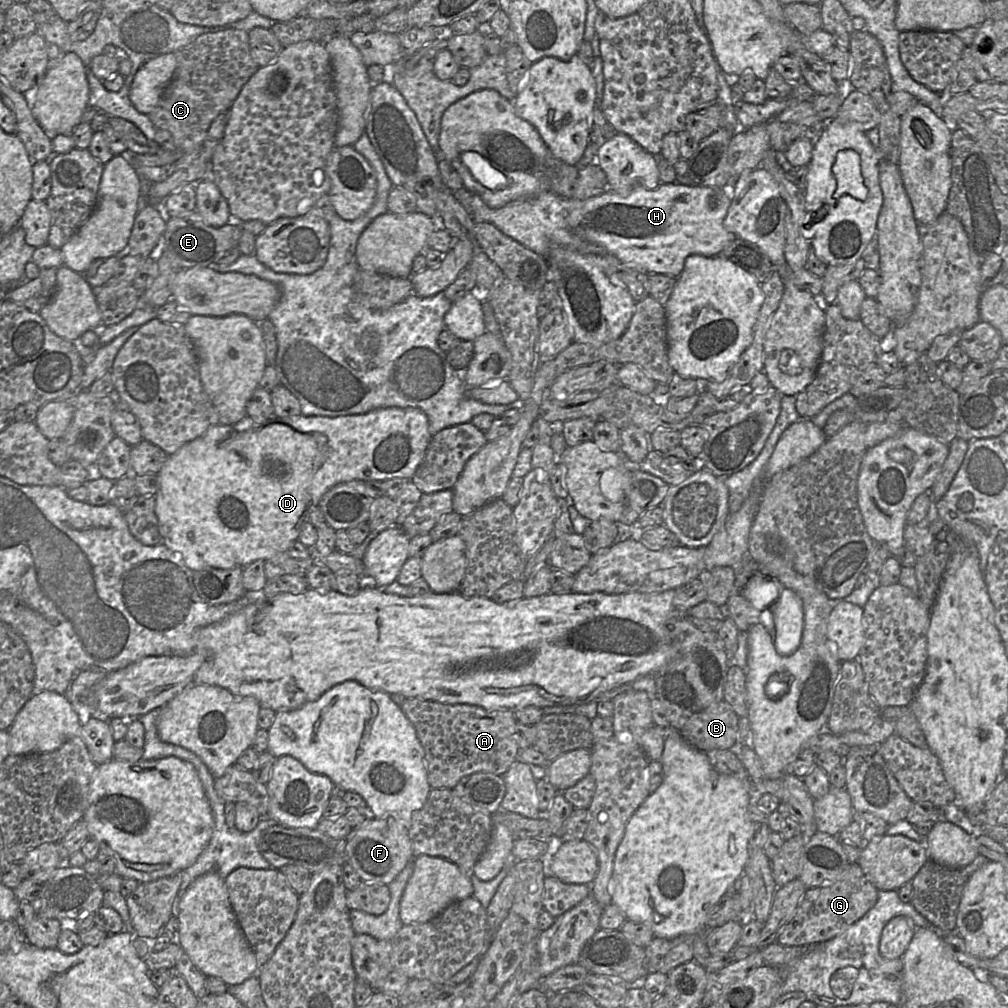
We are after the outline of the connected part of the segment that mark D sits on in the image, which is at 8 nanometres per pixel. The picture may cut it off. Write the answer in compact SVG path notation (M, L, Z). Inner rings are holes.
M379 408L359 415L339 417L299 415L297 417L272 418L265 423L256 423L245 416L233 425L217 424L208 428L200 437L183 445L178 451L168 456L167 461L157 474L159 490L155 494L155 513L162 544L177 553L184 564L193 572L206 568L230 569L246 567L257 560L268 560L278 553L289 549L297 540L303 524L308 521L308 515L313 507L331 487L353 480L385 481L393 478L410 480L421 464L427 446L431 440L426 414L418 408Z

